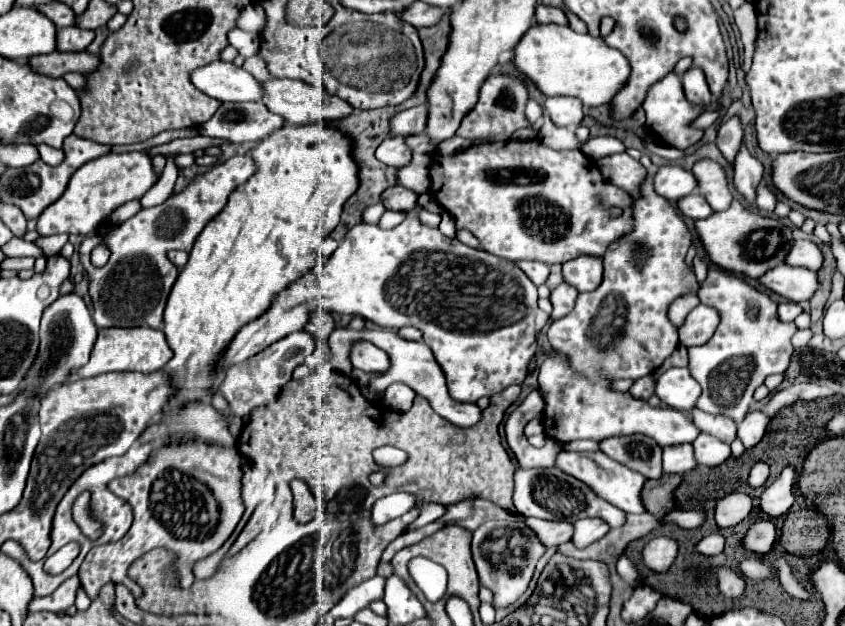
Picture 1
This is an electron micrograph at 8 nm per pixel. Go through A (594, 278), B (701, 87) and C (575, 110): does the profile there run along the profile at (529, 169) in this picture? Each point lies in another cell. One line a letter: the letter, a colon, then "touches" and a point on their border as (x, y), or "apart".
A: touches (582, 255)
B: apart
C: apart

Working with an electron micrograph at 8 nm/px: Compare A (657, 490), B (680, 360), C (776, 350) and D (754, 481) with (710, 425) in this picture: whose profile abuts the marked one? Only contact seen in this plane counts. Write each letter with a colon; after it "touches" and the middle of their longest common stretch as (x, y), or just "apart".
A: apart
B: apart
C: touches (716, 413)
D: apart

